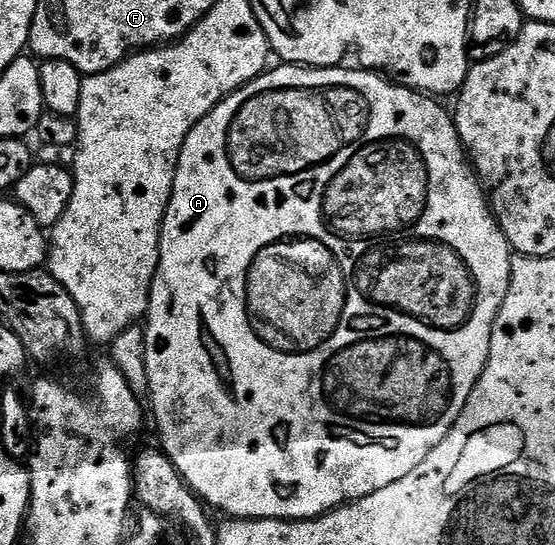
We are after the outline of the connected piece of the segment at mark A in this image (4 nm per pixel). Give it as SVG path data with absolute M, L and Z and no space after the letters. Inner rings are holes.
M278 64L278 67L276 67L276 68L275 68L275 70L273 70L273 68L270 68L270 69L267 69L267 70L266 70L266 71L265 71L265 72L264 72L264 73L263 73L263 74L261 74L261 76L260 76L260 77L259 77L259 78L253 78L253 80L251 80L251 82L249 82L249 84L247 84L247 85L246 85L246 86L241 86L241 87L240 87L240 89L238 89L238 90L235 90L235 91L234 91L234 93L233 93L233 94L229 94L229 95L228 95L228 96L227 96L227 98L226 98L226 99L225 99L225 100L224 100L224 101L222 101L222 102L221 102L221 104L219 104L219 105L218 105L218 106L217 106L217 107L216 107L216 108L215 108L215 109L214 109L214 110L210 110L210 111L209 111L209 112L208 112L208 116L204 116L204 117L203 117L203 118L201 118L201 120L199 120L199 122L198 122L198 123L197 123L197 124L196 124L196 125L194 125L194 126L193 126L193 128L192 128L192 129L191 129L191 130L190 130L190 131L189 131L189 132L188 132L188 136L187 136L187 137L186 137L186 139L185 139L185 140L184 140L184 144L183 144L183 145L182 145L182 151L181 151L181 152L180 152L180 156L179 156L179 157L178 157L178 167L177 167L177 168L176 168L176 172L175 172L175 173L174 173L174 187L173 187L173 188L172 188L172 196L171 196L171 197L170 197L170 203L169 203L169 204L168 204L168 208L167 208L167 209L166 209L166 215L165 215L165 216L164 216L164 220L163 220L163 221L162 221L162 235L161 235L161 236L160 236L160 244L159 244L159 245L158 245L158 271L157 271L157 272L156 272L156 276L155 276L155 277L154 277L154 283L153 283L153 284L152 284L152 288L151 288L151 289L150 289L150 303L149 303L149 304L148 304L148 308L147 308L147 309L146 309L146 316L145 316L145 319L144 319L144 329L145 329L145 331L146 331L146 371L147 371L147 372L148 372L148 399L149 399L149 398L150 398L150 406L151 406L151 408L152 408L152 409L154 409L154 422L155 422L155 424L156 424L156 425L158 425L158 434L159 434L159 436L160 436L160 437L162 437L162 443L160 443L160 446L161 446L161 449L162 449L162 450L163 450L163 451L164 451L164 453L166 453L166 455L167 455L167 456L169 456L169 457L170 457L170 459L171 459L171 460L172 460L172 464L173 464L173 465L174 465L174 466L175 466L175 467L176 467L176 468L177 468L177 470L179 470L179 472L181 472L181 474L182 474L182 479L184 479L184 481L185 481L185 482L187 482L187 484L189 484L189 486L190 486L190 488L191 488L191 490L193 490L193 491L194 491L194 493L195 493L195 494L197 494L197 495L198 495L198 497L199 497L199 498L201 498L201 499L202 499L202 501L203 501L203 503L205 503L205 505L206 505L206 506L207 506L207 507L210 507L210 508L213 508L213 506L215 506L215 508L216 508L216 509L218 509L218 510L223 510L223 512L224 512L224 513L226 513L226 516L229 516L229 517L230 517L230 518L231 518L231 519L235 519L235 518L284 518L284 519L287 519L287 520L301 520L301 519L304 519L304 518L318 518L318 517L320 517L320 515L322 515L322 514L326 514L326 513L328 513L328 511L329 511L329 510L337 510L337 509L338 509L338 507L340 507L340 506L344 506L344 505L346 505L346 503L347 503L347 502L354 502L354 501L355 501L355 500L356 500L356 499L357 499L357 498L363 498L363 497L364 497L364 496L368 496L368 495L369 495L369 494L371 494L371 493L372 493L372 492L380 492L380 488L388 488L388 484L396 484L396 483L397 483L397 482L399 482L399 481L400 481L400 480L404 480L404 476L408 476L408 472L412 472L412 468L416 468L416 467L417 467L417 466L419 466L419 465L420 465L420 464L421 464L421 463L422 463L422 461L423 461L423 460L424 460L424 459L426 459L426 457L427 457L427 456L428 456L428 452L432 452L432 451L433 451L433 450L434 450L434 449L435 449L435 448L436 448L436 444L440 444L440 440L444 440L444 436L448 436L448 432L449 432L449 431L450 431L450 430L451 430L451 428L453 428L453 427L454 427L454 422L455 422L455 420L456 420L456 419L458 419L458 417L459 417L459 416L460 416L460 412L461 412L461 411L462 411L462 409L463 409L463 408L464 408L464 404L465 404L465 403L466 403L466 401L467 401L467 400L468 400L468 396L469 396L469 395L470 395L470 393L471 393L471 392L472 392L472 388L473 388L473 387L474 387L474 385L475 385L475 384L476 384L476 383L477 383L477 382L478 382L478 381L479 381L479 380L480 380L480 376L481 376L481 375L482 375L482 373L483 373L483 372L484 372L484 368L485 368L485 367L486 367L486 361L487 361L487 360L488 360L488 356L489 356L489 355L490 355L490 341L491 341L491 340L492 340L492 328L493 328L493 327L494 327L494 321L495 321L495 320L496 320L496 316L497 316L497 315L498 315L498 313L499 313L499 312L500 312L500 308L501 308L501 307L502 307L502 305L503 305L503 304L504 304L504 296L505 296L505 295L506 295L506 293L507 293L507 292L508 292L508 288L509 288L509 287L510 287L510 260L511 260L511 257L512 257L512 251L511 251L511 248L510 248L510 241L509 241L509 240L507 240L507 239L506 239L506 237L505 237L505 236L504 236L504 232L503 232L503 231L502 231L502 229L500 229L500 228L499 228L499 226L498 226L498 222L497 222L497 221L496 221L496 219L495 219L495 218L494 218L494 211L493 211L493 210L491 210L491 208L490 208L490 203L489 203L489 201L488 201L488 199L487 199L487 197L486 197L486 191L485 191L485 190L483 190L483 189L482 189L482 183L481 183L481 182L479 182L479 181L478 181L478 176L477 176L477 174L475 174L475 172L474 172L474 167L473 167L473 165L472 165L472 163L471 163L471 161L470 161L470 159L469 159L469 157L468 157L468 155L467 155L467 153L466 153L466 148L465 148L465 146L463 146L463 144L462 144L462 141L461 141L461 140L460 140L460 136L459 136L459 135L458 135L458 129L457 129L457 128L456 128L456 124L455 124L455 123L454 123L454 119L453 119L453 117L452 117L452 114L451 114L451 111L450 111L450 110L449 110L449 109L447 109L447 107L446 107L446 110L445 110L445 108L444 108L444 107L442 107L442 106L441 106L441 104L440 104L440 103L438 103L438 102L441 102L441 101L438 101L438 100L435 100L435 99L434 99L434 98L433 98L433 97L430 97L430 96L427 96L427 95L426 95L426 94L425 94L425 93L422 93L422 92L419 92L419 91L417 91L417 90L409 90L409 88L407 88L407 87L406 87L406 86L400 86L400 85L398 85L398 83L397 83L397 82L395 82L395 81L393 81L393 80L387 80L387 79L386 79L386 78L385 78L385 77L383 77L383 75L382 75L382 74L381 74L381 73L378 73L378 72L371 72L371 71L369 71L369 70L363 70L363 69L361 69L361 68L353 68L353 69L354 69L354 70L346 70L346 69L347 69L347 68L311 68L311 67L309 67L309 66L295 66L295 65L293 65L293 64Z

